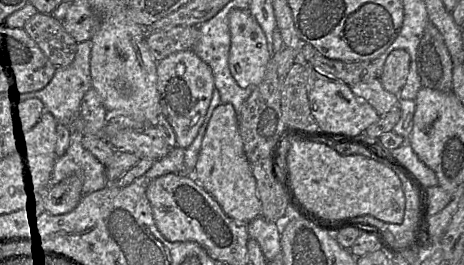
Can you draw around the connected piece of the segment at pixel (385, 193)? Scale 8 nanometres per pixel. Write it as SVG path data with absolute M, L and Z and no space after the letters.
M292 143L286 161L294 192L301 203L330 220L370 216L385 223L400 224L404 217L406 188L398 174L363 147L340 144L340 150L353 152L353 155L341 156L325 143Z

